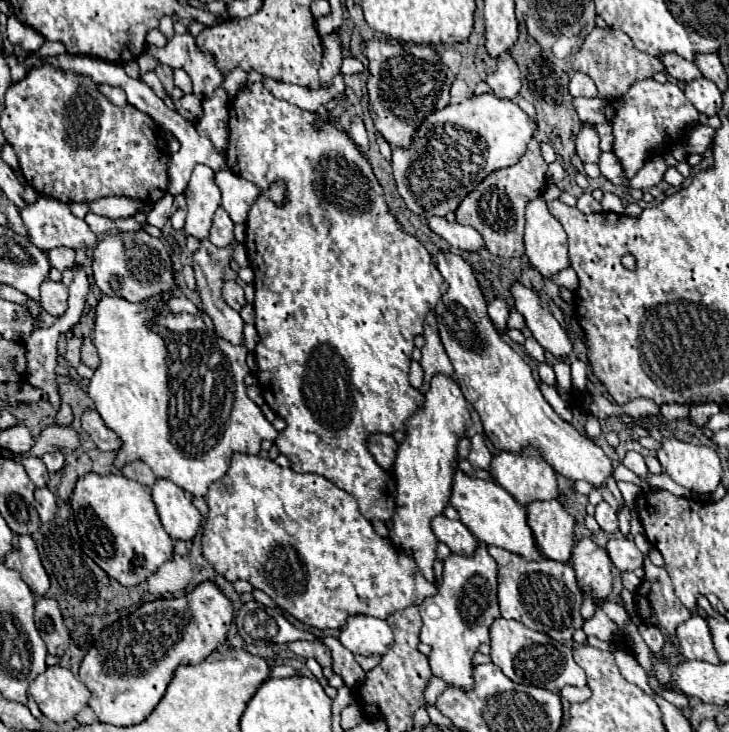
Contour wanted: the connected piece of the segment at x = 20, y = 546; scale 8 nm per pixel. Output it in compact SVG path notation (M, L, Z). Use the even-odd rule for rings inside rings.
M30 536L14 538L14 550L6 556L4 564L10 570L16 570L36 596L44 596L46 590L50 588L50 578L40 562L36 544Z

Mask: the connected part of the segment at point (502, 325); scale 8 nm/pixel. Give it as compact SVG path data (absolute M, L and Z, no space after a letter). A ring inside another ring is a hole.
M496 298L494 302L490 302L488 304L488 318L490 318L490 322L494 324L494 328L498 330L498 332L504 332L506 330L506 320L508 320L508 304L504 302L504 300L500 300L500 298Z

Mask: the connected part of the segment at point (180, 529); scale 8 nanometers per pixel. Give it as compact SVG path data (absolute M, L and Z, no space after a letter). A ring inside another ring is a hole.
M160 478L152 486L152 498L168 536L172 540L184 540L184 542L194 540L202 516L192 504L192 500L186 498L184 490L176 486L172 480Z

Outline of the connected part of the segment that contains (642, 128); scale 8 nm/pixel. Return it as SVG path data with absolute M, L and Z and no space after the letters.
M652 78L646 80L636 80L626 94L610 102L614 116L612 116L612 134L614 134L614 144L612 152L624 166L624 172L628 178L632 178L644 162L656 154L660 146L674 146L680 142L692 124L700 120L698 110L690 104L690 100L684 96L682 88L674 82L660 84Z

